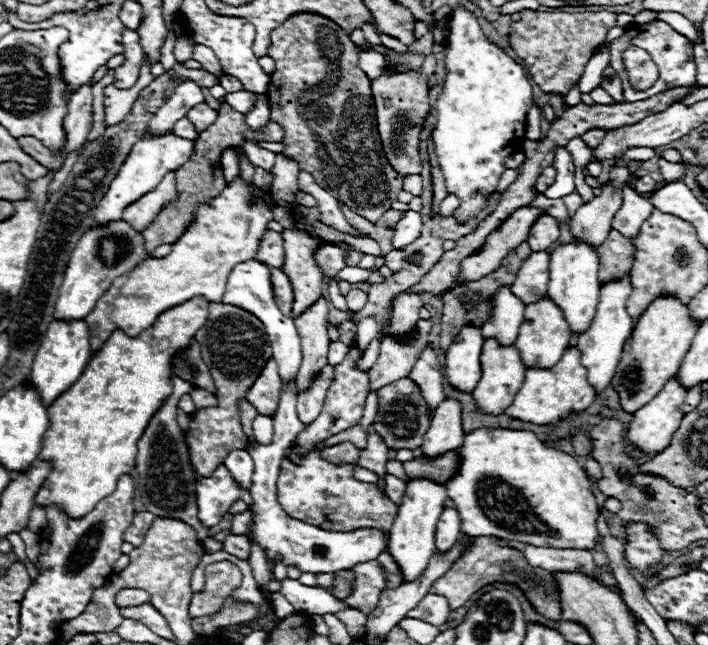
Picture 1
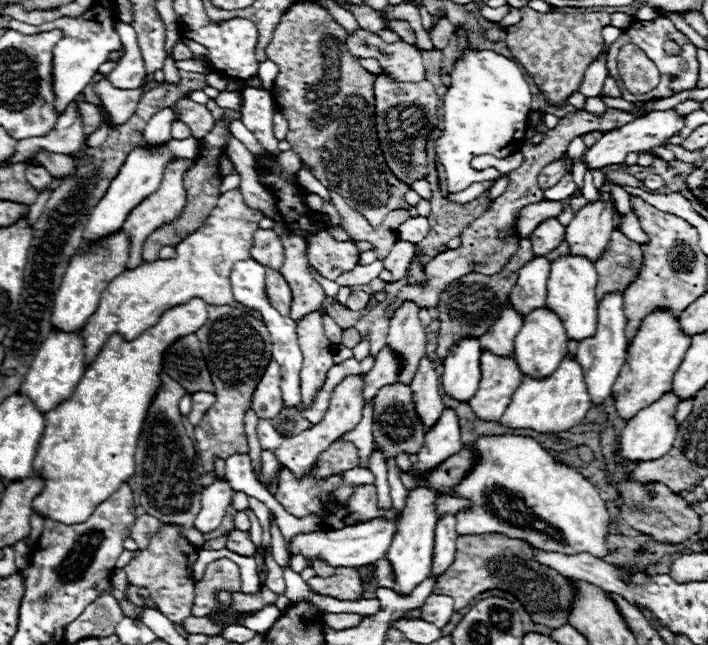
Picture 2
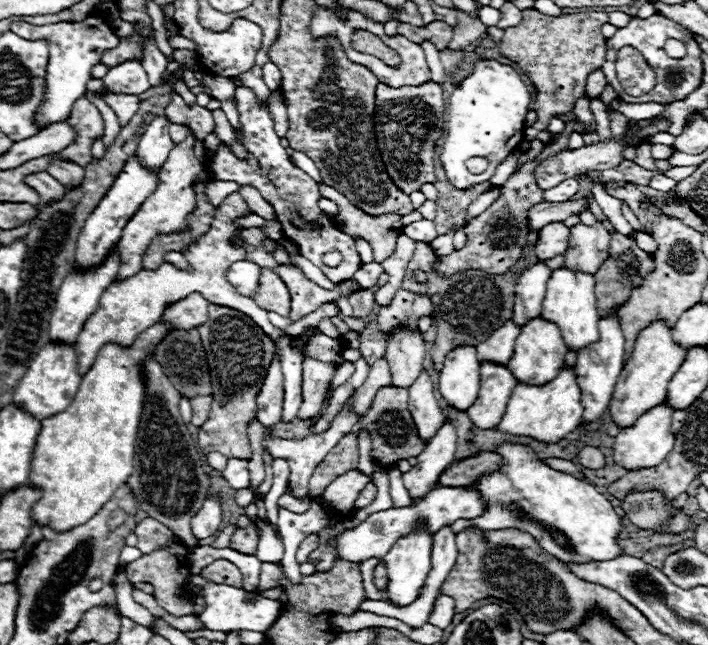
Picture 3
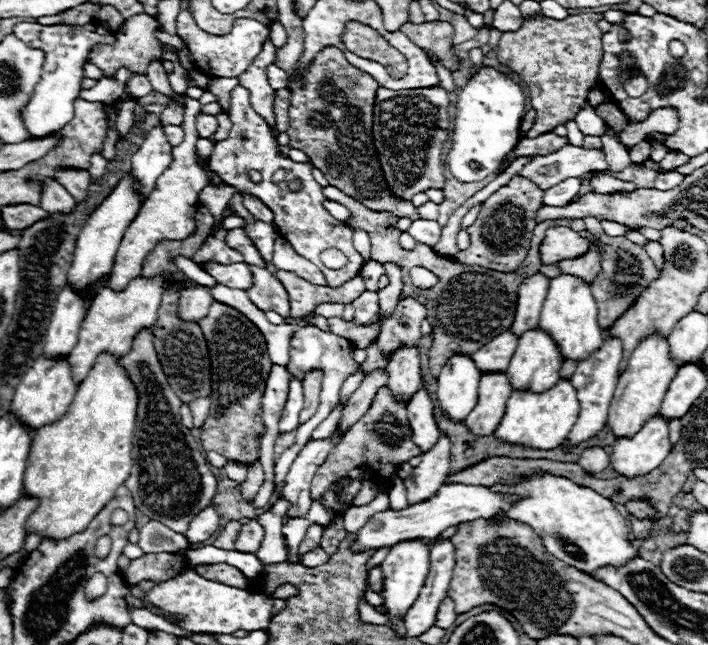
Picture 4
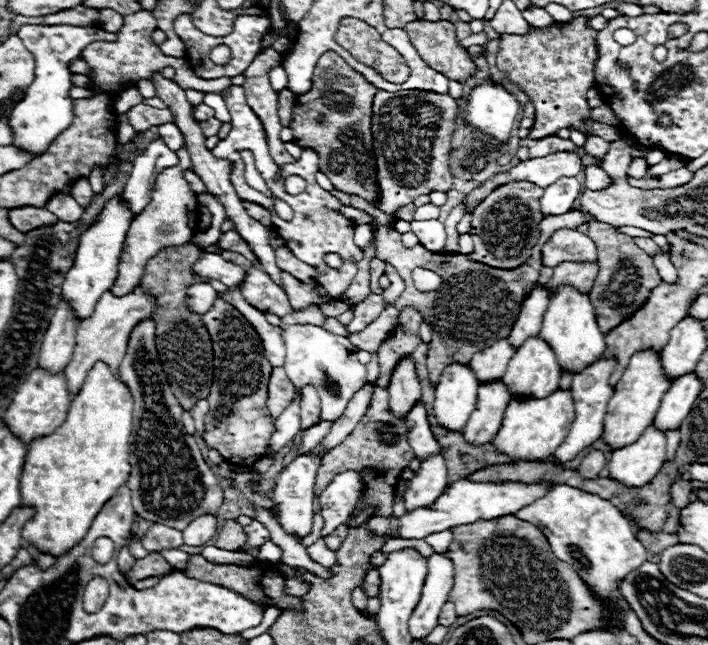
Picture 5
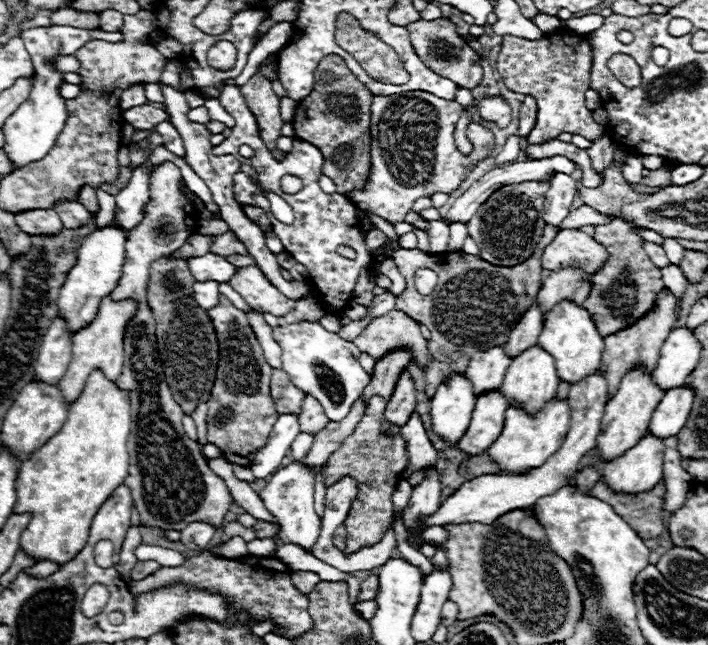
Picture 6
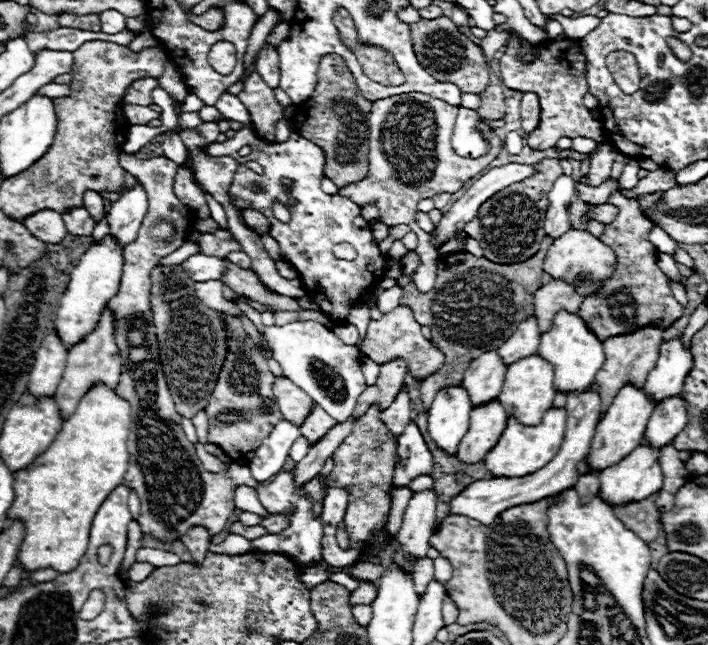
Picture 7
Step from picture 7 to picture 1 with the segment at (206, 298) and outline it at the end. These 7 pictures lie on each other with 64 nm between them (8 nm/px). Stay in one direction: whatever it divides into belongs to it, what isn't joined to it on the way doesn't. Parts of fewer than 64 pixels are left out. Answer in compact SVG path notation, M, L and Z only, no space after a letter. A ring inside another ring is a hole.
M192 298L184 304L172 306L166 312L162 312L156 318L156 322L148 330L140 332L140 336L136 338L126 336L122 330L114 330L108 336L108 340L100 346L100 350L84 368L82 376L50 406L52 430L44 434L40 460L52 460L54 468L40 486L36 494L36 504L62 504L70 516L82 518L84 514L88 514L88 510L96 506L96 502L100 502L116 490L120 474L128 474L134 470L136 442L144 434L150 418L172 394L172 358L180 350L186 350L196 330L204 326L204 322L208 320L208 306L210 302L206 298Z

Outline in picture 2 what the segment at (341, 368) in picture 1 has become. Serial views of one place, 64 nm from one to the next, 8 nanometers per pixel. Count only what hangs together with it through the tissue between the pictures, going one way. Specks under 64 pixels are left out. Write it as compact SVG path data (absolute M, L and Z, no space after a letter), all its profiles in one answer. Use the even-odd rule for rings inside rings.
M356 374L346 376L334 388L334 392L330 396L330 406L328 406L324 418L318 424L314 424L312 428L308 428L308 430L304 430L304 432L300 432L300 434L296 434L292 438L280 438L278 432L276 432L276 428L272 426L272 422L260 418L256 430L258 430L258 438L260 438L262 448L264 450L274 450L276 456L278 456L278 460L284 466L288 466L296 476L302 476L304 472L308 472L312 468L312 464L316 462L316 458L318 458L318 454L322 450L326 450L340 434L352 430L360 422L362 408L364 408L364 398L362 398L362 390L364 388L362 386L364 386L364 376L356 376Z

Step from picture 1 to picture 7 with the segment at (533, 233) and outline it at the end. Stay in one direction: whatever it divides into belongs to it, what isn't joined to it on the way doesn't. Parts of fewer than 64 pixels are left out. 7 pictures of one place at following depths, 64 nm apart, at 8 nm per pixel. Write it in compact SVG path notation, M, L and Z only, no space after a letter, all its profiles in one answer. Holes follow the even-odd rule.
M568 230L562 236L558 236L554 240L554 244L546 250L544 256L544 270L552 276L552 278L564 278L568 282L572 282L576 286L578 294L584 296L592 296L600 286L602 280L608 278L608 274L612 274L614 268L614 252L600 242L596 236L588 234L586 230Z

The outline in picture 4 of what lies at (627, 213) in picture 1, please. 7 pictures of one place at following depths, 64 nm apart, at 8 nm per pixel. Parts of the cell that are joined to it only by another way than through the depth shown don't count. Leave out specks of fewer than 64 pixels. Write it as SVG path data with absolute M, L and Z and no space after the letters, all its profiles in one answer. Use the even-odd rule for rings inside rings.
M650 240L650 242L644 244L644 250L646 250L648 256L658 264L658 268L662 268L662 248L660 248L660 244L654 242L654 240Z

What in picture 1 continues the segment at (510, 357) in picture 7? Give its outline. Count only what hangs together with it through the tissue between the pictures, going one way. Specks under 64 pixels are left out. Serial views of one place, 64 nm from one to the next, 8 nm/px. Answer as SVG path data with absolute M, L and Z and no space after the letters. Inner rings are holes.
M546 250L532 252L524 260L522 268L518 270L518 278L512 284L512 292L524 304L536 302L538 298L542 298L542 294L546 294L548 280L550 280L548 278L548 262L550 262L550 256Z

